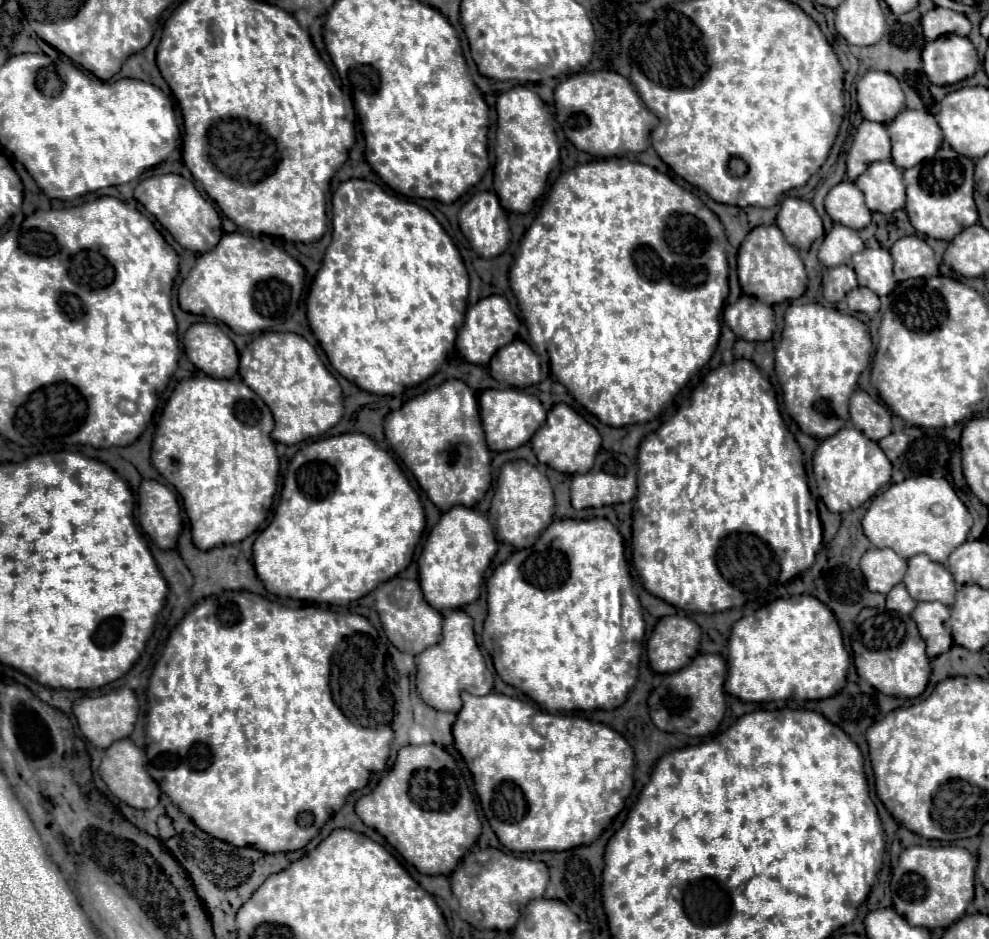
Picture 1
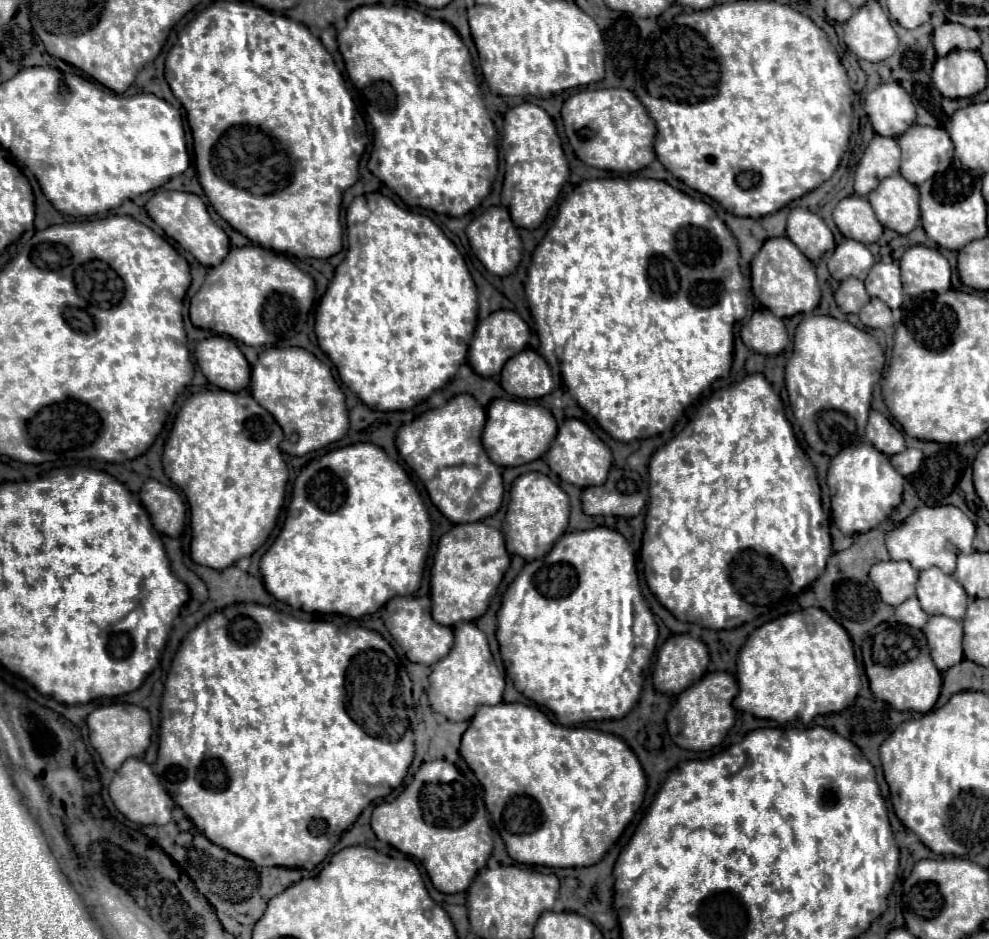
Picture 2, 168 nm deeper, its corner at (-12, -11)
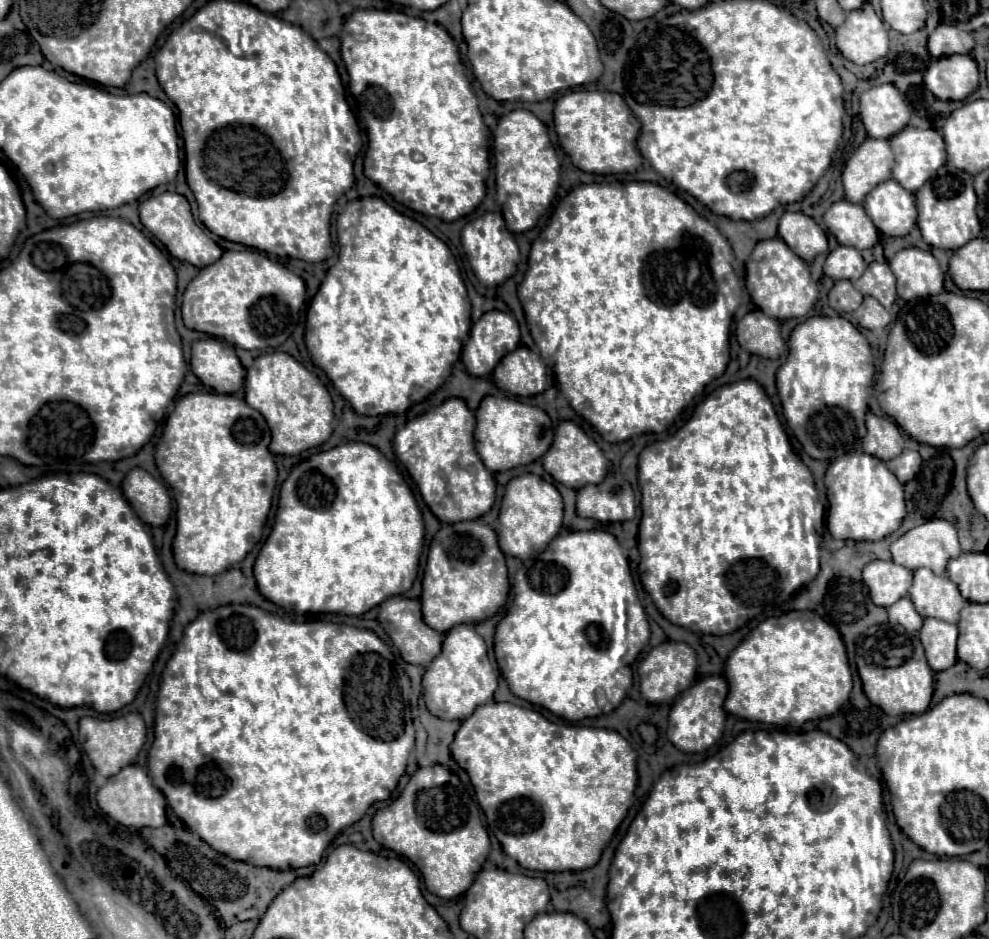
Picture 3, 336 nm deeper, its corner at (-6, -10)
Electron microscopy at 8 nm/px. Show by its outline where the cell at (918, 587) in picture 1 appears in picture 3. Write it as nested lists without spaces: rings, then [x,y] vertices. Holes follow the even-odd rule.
[[[928,568],[914,572],[914,584],[908,596],[922,618],[932,616],[950,624],[958,622],[958,614],[966,604],[958,586],[948,576],[936,576]]]

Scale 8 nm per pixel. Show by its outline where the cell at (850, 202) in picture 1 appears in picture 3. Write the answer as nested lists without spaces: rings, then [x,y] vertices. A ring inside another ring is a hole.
[[[846,200],[832,204],[824,214],[824,224],[840,244],[856,250],[872,248],[878,242],[878,230],[860,204]]]

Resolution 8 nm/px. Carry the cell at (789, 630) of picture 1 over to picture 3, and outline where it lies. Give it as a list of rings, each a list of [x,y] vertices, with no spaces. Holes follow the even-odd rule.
[[[791,611],[780,618],[768,618],[758,624],[750,636],[746,636],[726,660],[726,682],[730,692],[724,700],[726,712],[744,720],[778,724],[778,726],[802,726],[808,720],[832,716],[840,710],[850,696],[852,676],[848,668],[848,656],[842,636],[819,615],[811,611]]]

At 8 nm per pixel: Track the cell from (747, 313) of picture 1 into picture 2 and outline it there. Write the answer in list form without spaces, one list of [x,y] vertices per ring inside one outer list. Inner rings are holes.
[[[766,309],[754,311],[750,321],[740,329],[744,345],[762,355],[778,355],[788,345],[788,331],[782,319]]]

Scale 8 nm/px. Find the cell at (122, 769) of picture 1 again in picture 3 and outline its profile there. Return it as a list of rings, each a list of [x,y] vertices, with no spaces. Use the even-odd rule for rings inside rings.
[[[126,766],[114,778],[108,778],[108,782],[98,790],[96,800],[98,806],[118,824],[132,828],[158,828],[166,824],[166,800],[162,792],[152,784],[146,770],[142,770],[140,766]]]

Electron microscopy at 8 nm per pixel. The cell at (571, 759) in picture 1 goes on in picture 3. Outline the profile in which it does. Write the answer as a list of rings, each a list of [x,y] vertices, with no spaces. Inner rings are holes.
[[[490,702],[490,704],[482,704],[478,706],[478,710],[474,710],[474,714],[470,718],[466,718],[460,726],[460,730],[456,732],[454,742],[450,744],[452,750],[452,758],[458,762],[460,768],[464,768],[470,776],[470,782],[476,790],[476,800],[482,806],[484,814],[486,814],[486,822],[488,828],[494,832],[494,836],[500,840],[504,852],[514,858],[522,868],[528,870],[538,870],[538,872],[566,872],[566,870],[586,870],[590,866],[594,866],[600,860],[600,854],[604,850],[604,846],[609,844],[612,836],[617,831],[626,818],[630,808],[638,803],[635,797],[635,790],[638,782],[637,773],[637,753],[630,742],[626,738],[622,738],[618,732],[614,730],[606,730],[606,728],[594,728],[579,725],[555,724],[546,720],[542,714],[516,706],[516,704],[508,704],[508,702]]]

